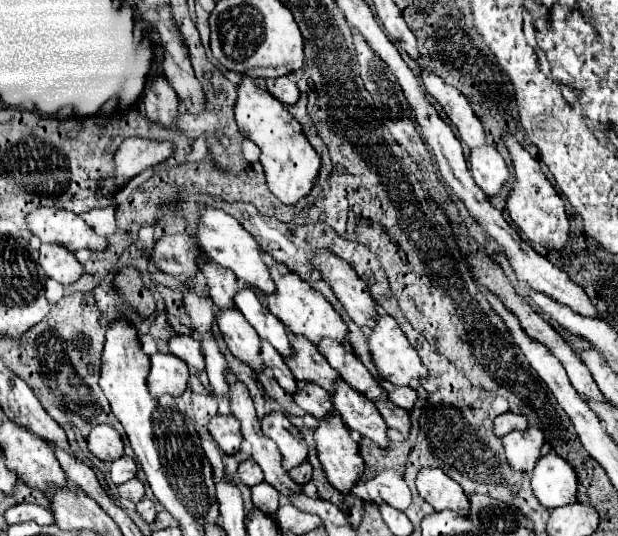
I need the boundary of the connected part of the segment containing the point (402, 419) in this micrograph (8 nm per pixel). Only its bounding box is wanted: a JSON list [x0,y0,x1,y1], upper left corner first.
[376,400,410,438]

